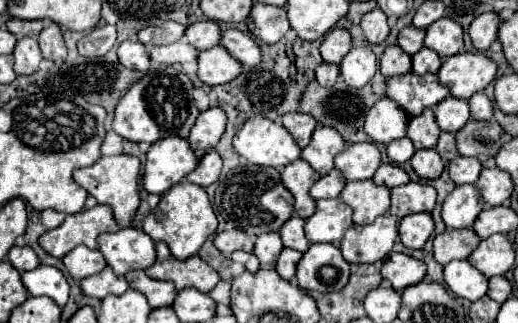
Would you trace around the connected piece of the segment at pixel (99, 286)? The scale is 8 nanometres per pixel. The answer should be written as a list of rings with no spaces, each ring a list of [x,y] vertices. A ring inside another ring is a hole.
[[[109,266],[103,268],[99,274],[81,280],[79,286],[81,286],[81,290],[83,290],[87,296],[99,298],[99,300],[103,300],[103,298],[109,296],[109,294],[117,294],[117,296],[119,296],[119,294],[127,292],[127,288],[129,288],[127,280],[125,280],[123,276],[117,276]]]

